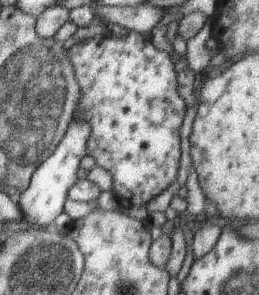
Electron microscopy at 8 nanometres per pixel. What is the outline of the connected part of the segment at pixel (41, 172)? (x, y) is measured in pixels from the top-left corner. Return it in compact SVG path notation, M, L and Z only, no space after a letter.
M78 117L69 122L62 140L56 145L53 153L37 166L32 173L28 188L17 198L26 220L40 225L40 228L53 227L53 219L62 214L69 190L78 180L76 172L80 168L80 160L87 155L90 133L91 124L88 121L81 121Z

